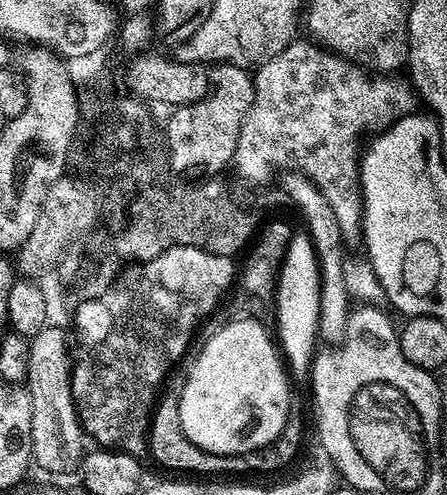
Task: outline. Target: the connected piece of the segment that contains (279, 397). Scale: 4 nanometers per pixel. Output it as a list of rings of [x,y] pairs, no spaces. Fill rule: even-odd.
[[[233,321],[230,325],[222,324],[218,328],[217,334],[207,344],[200,346],[198,353],[201,354],[194,359],[193,366],[187,369],[185,373],[185,386],[181,388],[181,402],[179,403],[179,419],[183,423],[183,431],[187,435],[187,439],[191,439],[191,443],[203,447],[203,451],[211,451],[215,455],[235,455],[236,453],[253,452],[265,446],[272,446],[283,431],[291,410],[291,404],[289,404],[291,377],[283,364],[282,354],[279,352],[271,333],[270,337],[268,331],[257,321]]]

